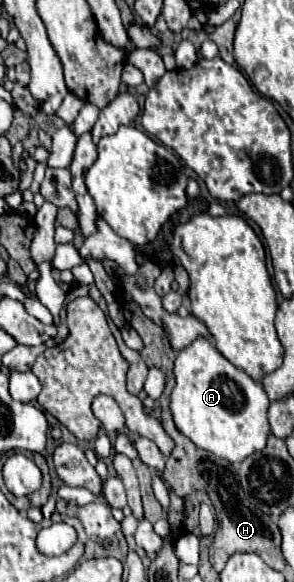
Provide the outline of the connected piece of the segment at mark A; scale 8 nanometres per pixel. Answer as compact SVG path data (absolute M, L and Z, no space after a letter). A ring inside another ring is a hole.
M197 337L191 345L181 349L175 355L173 365L175 375L175 387L171 391L171 411L173 419L177 419L177 429L189 437L197 447L211 451L213 455L219 455L221 459L227 459L231 463L243 461L247 455L261 451L265 447L267 435L269 435L269 421L267 421L267 407L269 397L261 383L253 381L247 373L233 367L213 345L207 337Z

